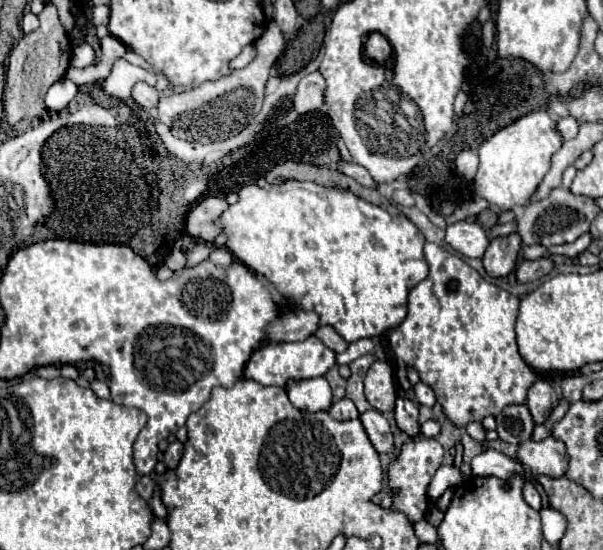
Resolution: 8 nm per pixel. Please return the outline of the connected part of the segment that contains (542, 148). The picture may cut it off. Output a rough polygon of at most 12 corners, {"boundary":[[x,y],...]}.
{"boundary":[[546,109],[480,145],[476,193],[528,205],[564,139]]}

